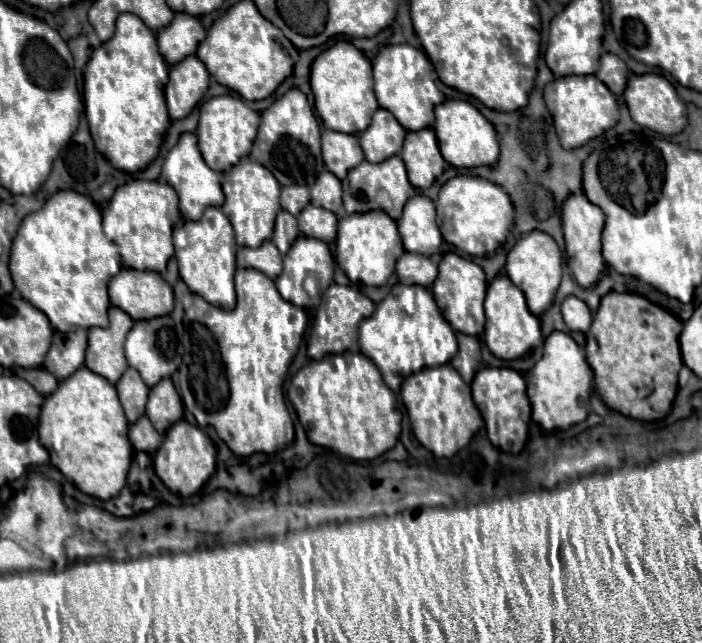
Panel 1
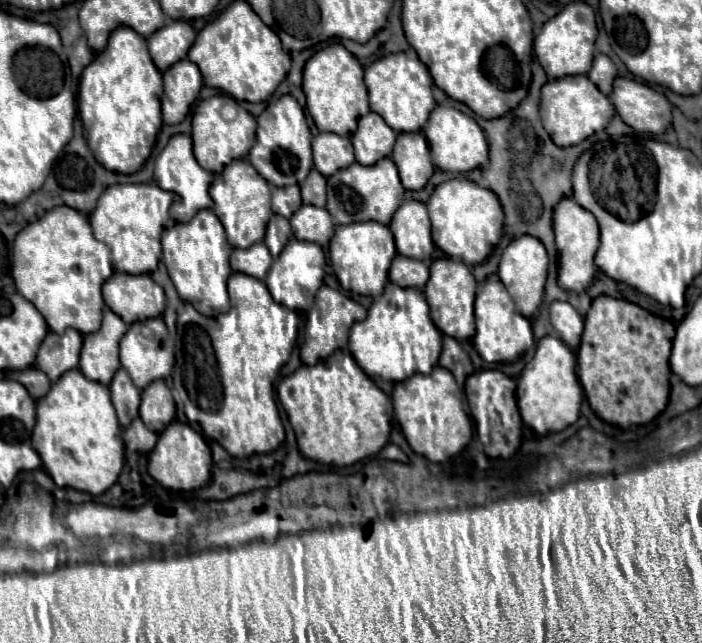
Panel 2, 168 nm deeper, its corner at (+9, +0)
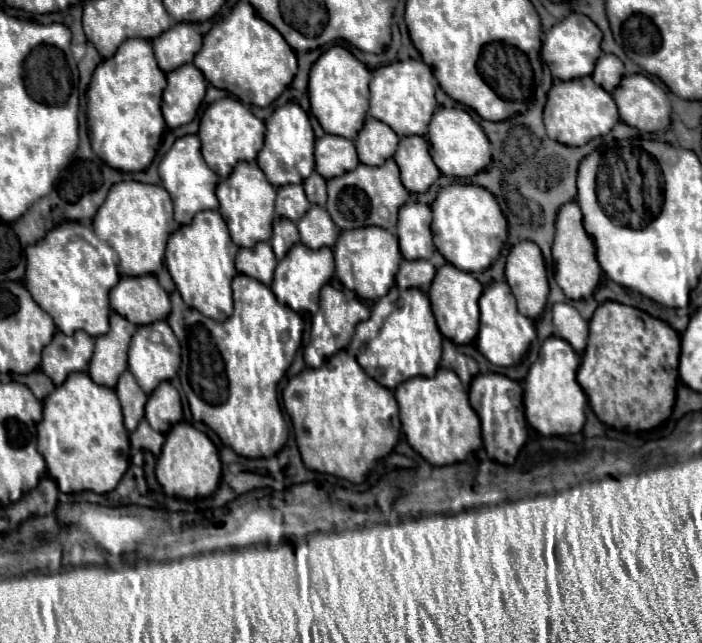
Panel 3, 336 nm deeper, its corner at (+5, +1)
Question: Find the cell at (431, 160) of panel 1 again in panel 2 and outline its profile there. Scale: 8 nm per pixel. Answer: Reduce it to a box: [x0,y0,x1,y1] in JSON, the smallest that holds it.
[392,132,434,190]

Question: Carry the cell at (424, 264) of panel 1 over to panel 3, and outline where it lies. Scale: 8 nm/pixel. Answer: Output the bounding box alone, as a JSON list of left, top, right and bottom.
[396,259,434,291]

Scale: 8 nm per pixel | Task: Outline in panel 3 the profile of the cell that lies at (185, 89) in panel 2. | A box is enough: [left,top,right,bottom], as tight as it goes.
[162,63,206,129]

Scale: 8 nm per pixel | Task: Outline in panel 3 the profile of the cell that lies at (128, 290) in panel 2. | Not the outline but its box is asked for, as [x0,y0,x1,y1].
[110,275,170,325]

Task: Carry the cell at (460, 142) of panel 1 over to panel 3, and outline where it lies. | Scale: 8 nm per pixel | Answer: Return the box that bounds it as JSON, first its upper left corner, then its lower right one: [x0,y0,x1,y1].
[428,107,492,177]

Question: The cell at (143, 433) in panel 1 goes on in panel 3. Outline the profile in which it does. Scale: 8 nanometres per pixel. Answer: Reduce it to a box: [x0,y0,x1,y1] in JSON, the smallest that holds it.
[130,419,164,457]

